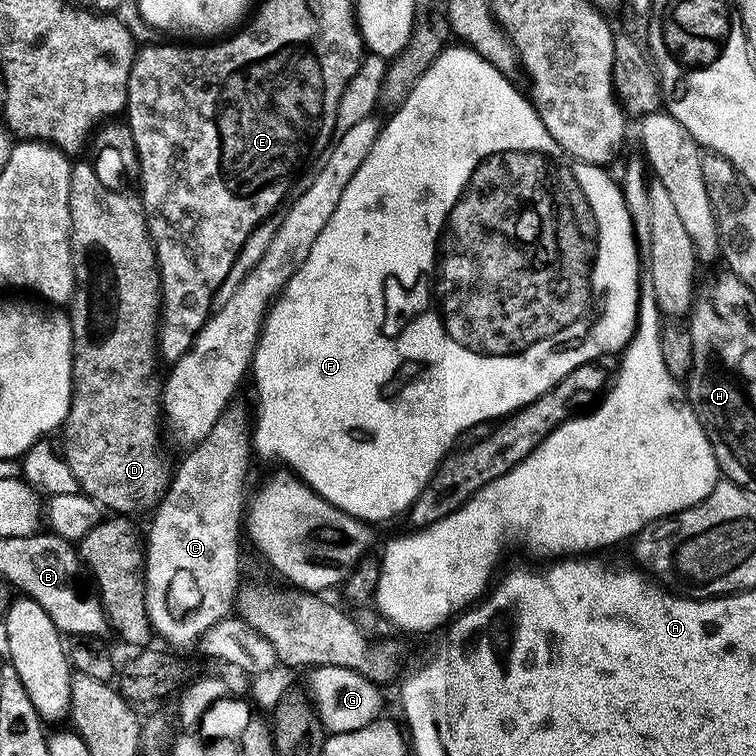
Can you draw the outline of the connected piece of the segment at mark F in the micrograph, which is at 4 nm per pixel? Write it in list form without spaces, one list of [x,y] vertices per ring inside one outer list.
[[[456,46],[460,48],[445,47],[440,56],[433,61],[432,65],[420,76],[403,105],[393,111],[387,118],[386,123],[380,129],[380,137],[374,142],[374,150],[366,154],[366,162],[358,166],[358,174],[350,178],[350,186],[342,190],[342,198],[338,198],[338,206],[334,206],[334,214],[330,214],[330,222],[322,226],[322,234],[310,246],[310,254],[306,254],[304,261],[300,263],[300,269],[296,271],[285,284],[280,295],[272,301],[268,315],[264,317],[263,327],[260,329],[260,337],[253,350],[250,367],[250,380],[256,383],[256,412],[254,408],[254,427],[250,432],[250,444],[260,456],[268,460],[281,460],[285,469],[291,470],[299,479],[303,480],[308,487],[312,488],[326,502],[330,502],[338,510],[350,514],[355,520],[373,522],[372,520],[388,520],[391,516],[405,513],[411,508],[413,502],[420,496],[420,492],[432,479],[433,472],[440,467],[445,456],[449,455],[452,443],[463,434],[467,428],[480,424],[483,420],[499,421],[507,418],[519,408],[524,408],[530,402],[534,402],[544,392],[549,392],[556,383],[570,370],[574,370],[583,364],[599,361],[603,352],[616,352],[627,348],[632,333],[636,330],[636,316],[640,305],[640,261],[642,255],[637,248],[635,231],[632,229],[630,211],[627,210],[623,200],[621,185],[608,173],[607,167],[599,164],[587,164],[584,160],[569,158],[564,147],[554,142],[552,135],[546,130],[546,126],[540,121],[540,115],[529,97],[524,96],[512,85],[509,77],[502,75],[486,58],[479,56],[471,46]]]

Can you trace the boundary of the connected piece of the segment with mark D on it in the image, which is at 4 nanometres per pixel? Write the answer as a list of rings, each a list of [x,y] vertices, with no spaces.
[[[72,164],[70,174],[70,246],[72,247],[72,265],[76,275],[76,292],[70,301],[70,319],[72,321],[72,401],[68,416],[62,425],[64,432],[64,450],[62,457],[69,464],[74,478],[79,484],[79,491],[95,500],[101,509],[113,508],[116,514],[132,514],[143,508],[155,509],[160,503],[164,491],[168,489],[170,464],[164,461],[164,452],[160,449],[160,426],[162,427],[161,381],[156,381],[156,333],[160,322],[160,271],[156,265],[156,251],[148,233],[148,220],[144,216],[144,206],[139,195],[127,196],[124,192],[115,192],[100,181],[100,176],[88,164]]]

